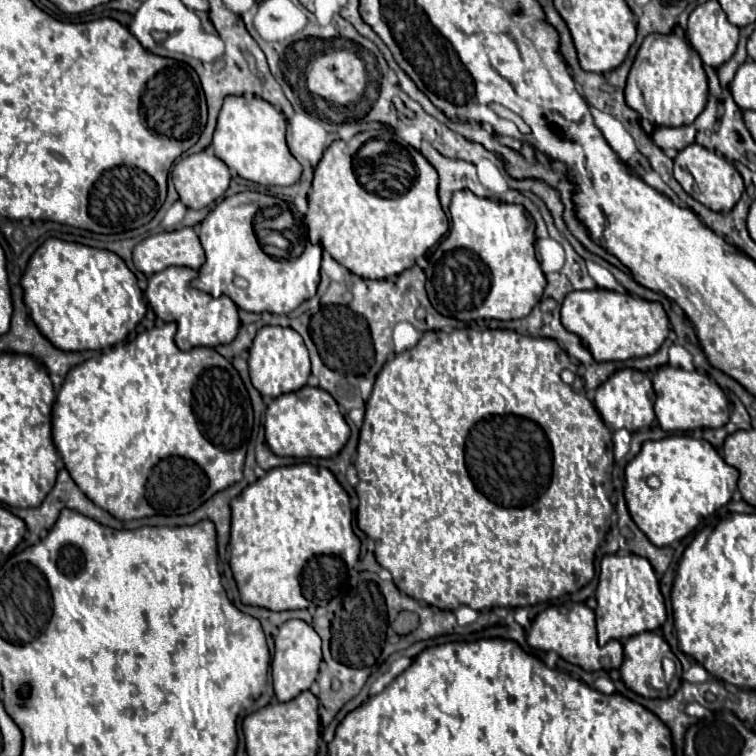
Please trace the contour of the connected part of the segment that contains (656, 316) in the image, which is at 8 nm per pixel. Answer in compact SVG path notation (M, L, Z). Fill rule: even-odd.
M607 289L569 293L561 305L561 323L587 345L599 363L653 355L669 335L669 319L659 303Z

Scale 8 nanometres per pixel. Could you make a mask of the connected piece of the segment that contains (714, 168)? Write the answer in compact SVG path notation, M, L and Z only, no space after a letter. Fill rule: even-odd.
M689 145L681 149L679 155L675 157L673 173L675 173L675 179L691 197L703 203L705 207L709 207L711 211L731 211L743 193L743 179L739 171L723 157L719 157L717 153L701 145Z

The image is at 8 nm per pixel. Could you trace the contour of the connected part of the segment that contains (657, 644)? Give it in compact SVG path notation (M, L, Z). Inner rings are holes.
M647 631L629 637L625 641L625 659L619 669L625 687L647 699L669 697L669 685L665 683L661 667L663 657L677 661L667 641L657 633Z

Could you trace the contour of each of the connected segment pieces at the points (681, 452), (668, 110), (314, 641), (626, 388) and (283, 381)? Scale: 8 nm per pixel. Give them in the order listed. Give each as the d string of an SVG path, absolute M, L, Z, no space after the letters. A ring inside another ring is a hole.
M677 435L661 441L645 441L639 455L625 469L625 501L633 521L647 535L647 539L657 547L667 547L687 537L705 517L727 505L737 489L737 479L739 471L727 465L705 439Z
M675 33L645 37L627 77L625 101L633 111L657 127L693 123L707 103L707 75L691 43Z
M299 619L283 623L275 637L275 657L271 663L275 697L285 703L295 699L301 691L307 691L311 683L317 679L319 667L321 667L321 637L315 633L315 629Z
M621 369L615 375L611 375L595 395L595 407L605 421L605 425L613 431L617 429L627 429L627 431L637 431L641 427L647 427L655 421L653 413L653 403L655 403L655 391L651 387L651 379L647 373L637 371L637 369Z
M261 327L249 349L249 373L253 387L263 397L279 397L305 387L307 377L311 375L311 363L301 335L291 327Z

